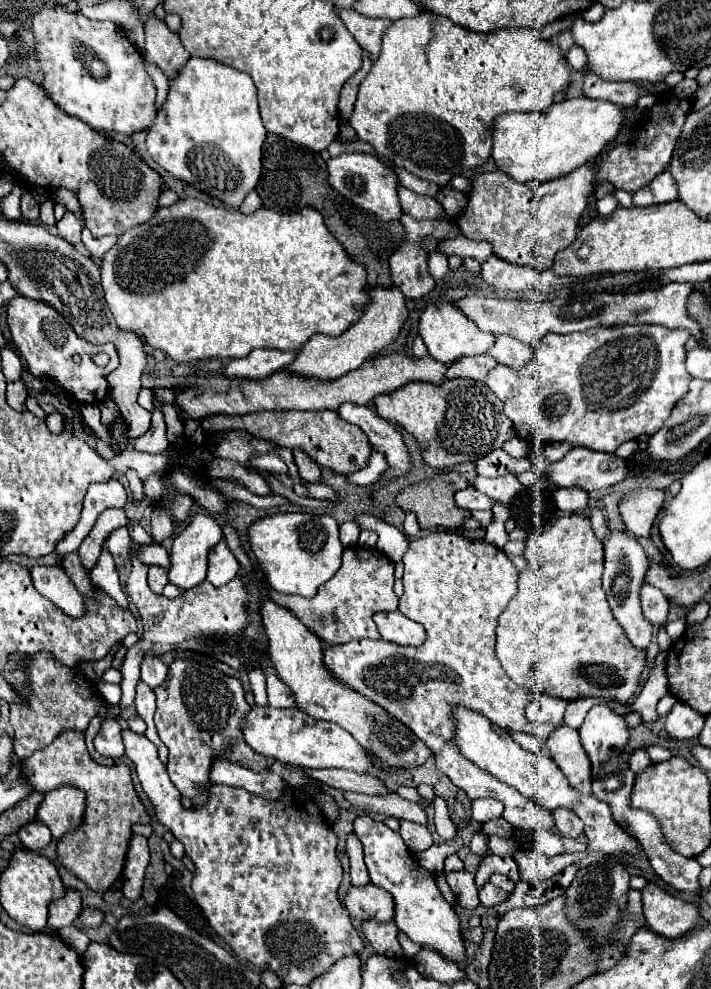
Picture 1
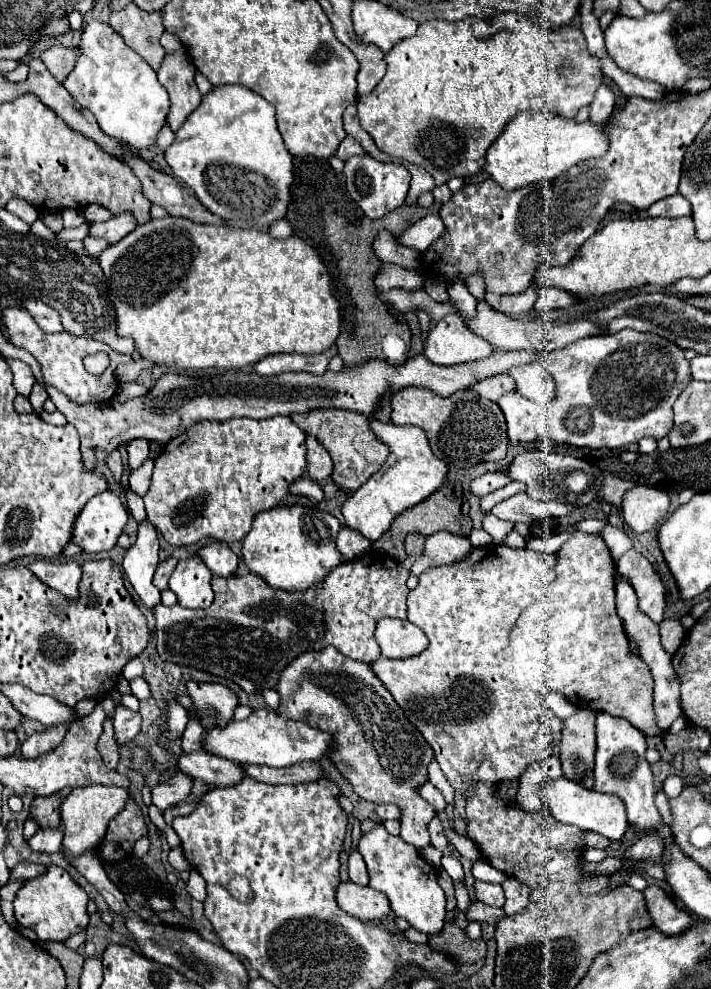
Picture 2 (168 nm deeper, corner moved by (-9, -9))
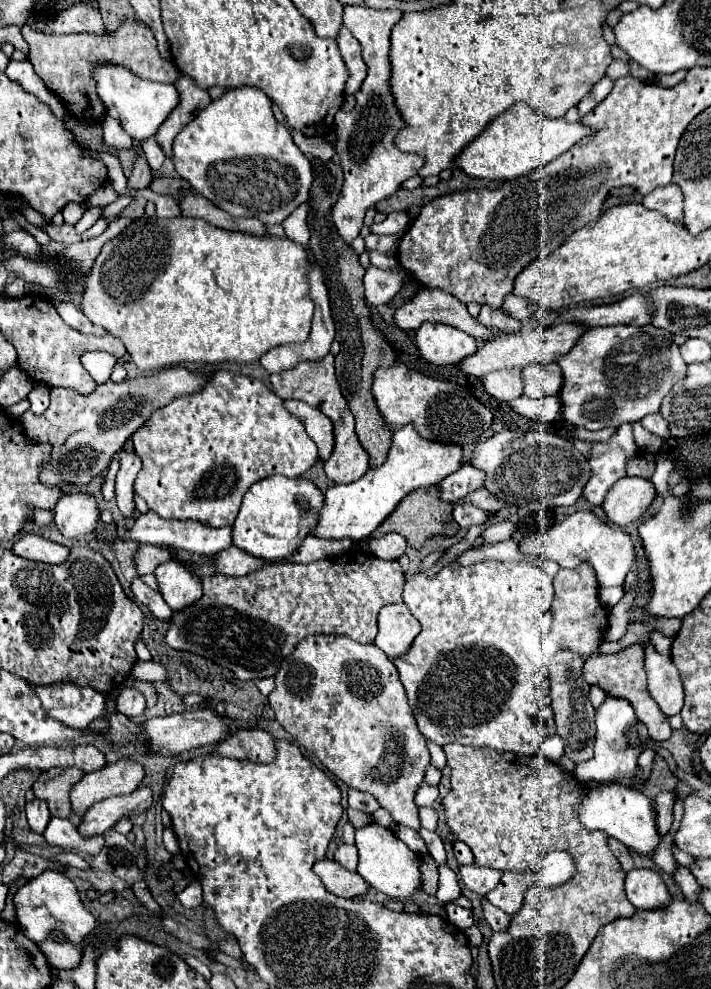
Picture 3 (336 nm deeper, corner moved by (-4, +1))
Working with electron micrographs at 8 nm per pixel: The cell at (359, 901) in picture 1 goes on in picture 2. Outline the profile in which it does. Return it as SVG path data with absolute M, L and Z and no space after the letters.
M354 882L338 884L336 902L344 912L360 920L376 920L390 914L390 904L382 892L370 886L358 886Z

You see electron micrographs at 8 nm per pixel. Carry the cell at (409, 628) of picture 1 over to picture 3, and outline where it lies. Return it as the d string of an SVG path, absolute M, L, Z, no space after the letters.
M389 604L379 610L377 618L379 632L373 644L383 650L391 660L403 656L409 650L409 644L419 634L421 626L417 618L405 608L405 604Z

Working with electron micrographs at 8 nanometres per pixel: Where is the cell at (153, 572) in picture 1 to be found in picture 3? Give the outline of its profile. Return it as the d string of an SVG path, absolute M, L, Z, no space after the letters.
M143 544L137 554L135 554L135 562L137 562L137 572L139 574L153 574L155 568L163 562L167 562L171 558L171 552L167 548L161 546L151 546L151 544Z

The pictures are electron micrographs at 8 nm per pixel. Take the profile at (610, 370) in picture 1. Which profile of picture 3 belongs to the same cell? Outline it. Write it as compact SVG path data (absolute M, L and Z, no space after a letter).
M605 326L605 328L587 328L575 342L571 352L561 354L555 362L563 372L563 386L559 390L561 398L561 416L571 426L585 430L601 428L619 428L625 422L639 422L647 414L659 412L661 400L671 392L671 388L685 378L687 364L679 354L679 346L673 340L671 332L647 326Z

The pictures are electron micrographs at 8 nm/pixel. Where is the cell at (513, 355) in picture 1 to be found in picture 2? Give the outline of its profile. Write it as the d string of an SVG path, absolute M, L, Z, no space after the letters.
M538 362L518 366L508 374L516 380L516 390L528 400L538 404L548 404L554 400L554 378L550 378L550 374Z

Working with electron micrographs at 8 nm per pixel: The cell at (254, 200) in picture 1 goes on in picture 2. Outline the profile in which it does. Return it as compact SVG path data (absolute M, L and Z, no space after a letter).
M278 220L278 222L274 222L274 224L270 226L270 234L272 234L274 238L290 238L294 232L292 232L290 222Z

